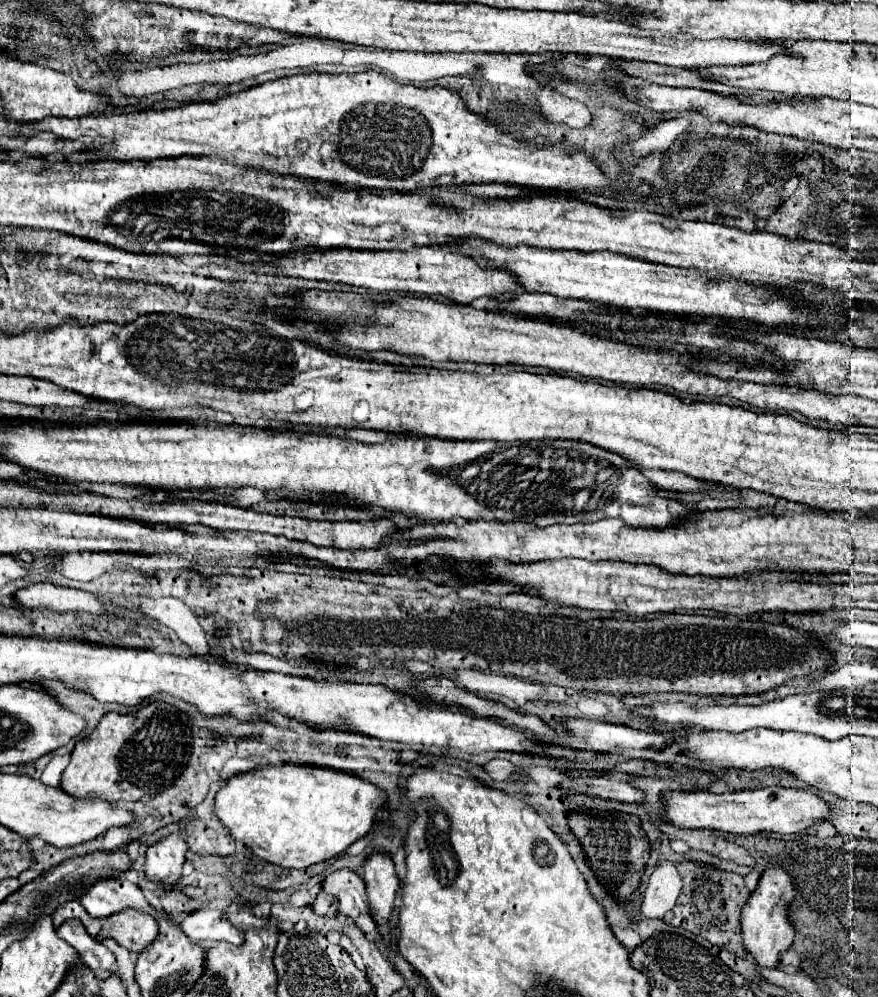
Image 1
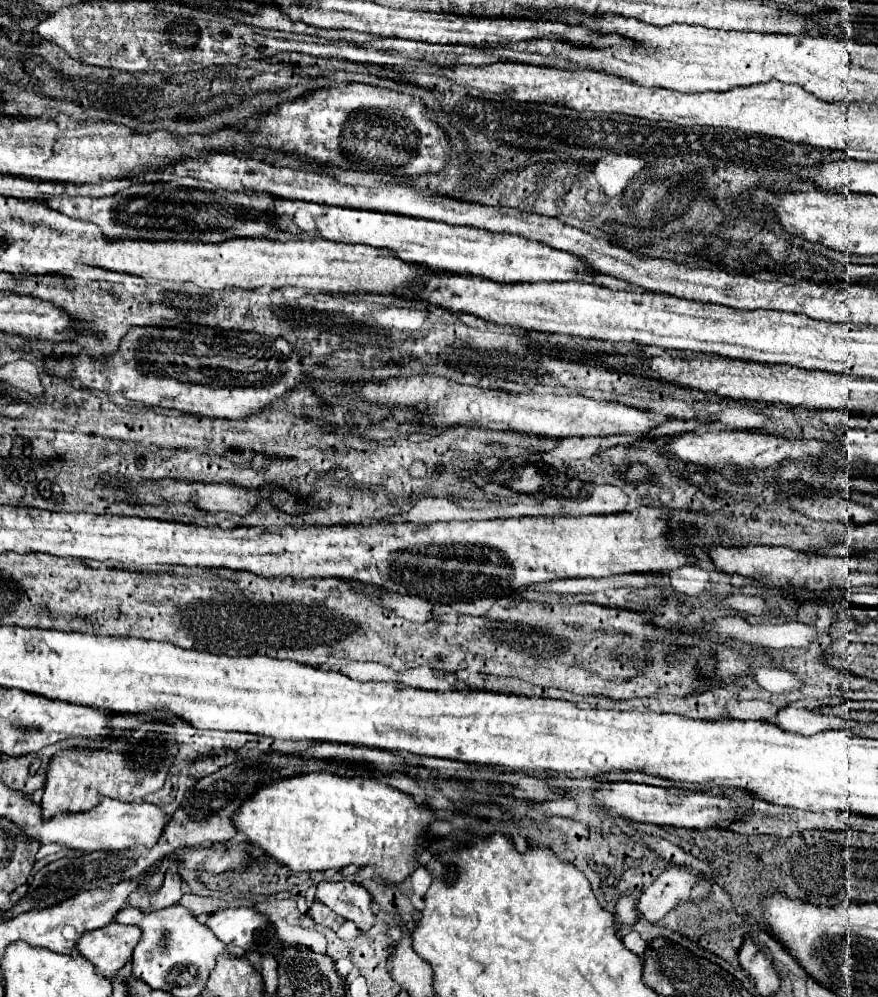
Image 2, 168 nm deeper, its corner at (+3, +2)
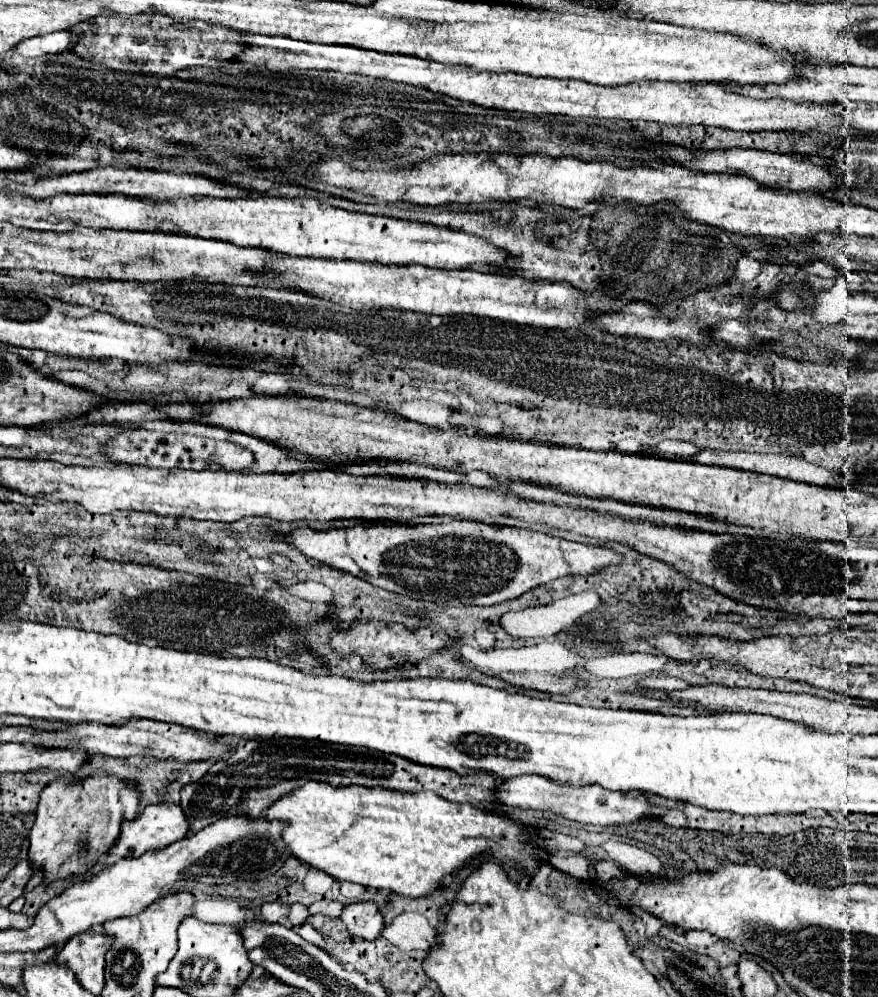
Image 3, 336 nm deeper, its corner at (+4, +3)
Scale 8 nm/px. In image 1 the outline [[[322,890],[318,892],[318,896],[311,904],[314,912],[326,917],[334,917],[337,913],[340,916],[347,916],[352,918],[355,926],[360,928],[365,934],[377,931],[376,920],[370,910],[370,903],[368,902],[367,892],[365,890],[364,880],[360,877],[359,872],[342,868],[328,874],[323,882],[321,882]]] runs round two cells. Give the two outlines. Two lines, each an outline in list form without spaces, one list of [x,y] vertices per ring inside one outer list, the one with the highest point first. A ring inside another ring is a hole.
[[[342,868],[328,874],[321,882],[322,890],[337,898],[340,916],[352,918],[355,926],[365,934],[377,931],[376,920],[370,910],[364,880],[359,872]]]
[[[320,890],[317,895],[316,899],[314,899],[314,903],[311,904],[314,912],[326,917],[334,917],[337,915],[339,905],[337,898],[332,896],[332,894],[324,892],[324,890]]]

